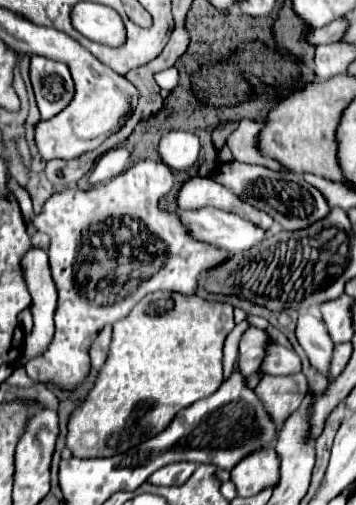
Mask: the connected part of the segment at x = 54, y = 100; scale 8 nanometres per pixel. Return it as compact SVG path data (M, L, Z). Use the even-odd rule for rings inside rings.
M30 56L30 82L42 118L56 116L72 100L72 78L62 62Z

